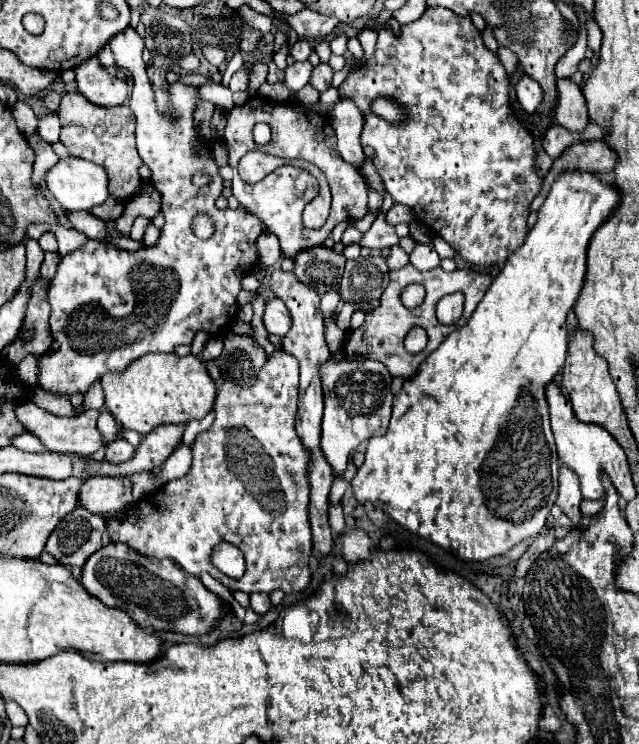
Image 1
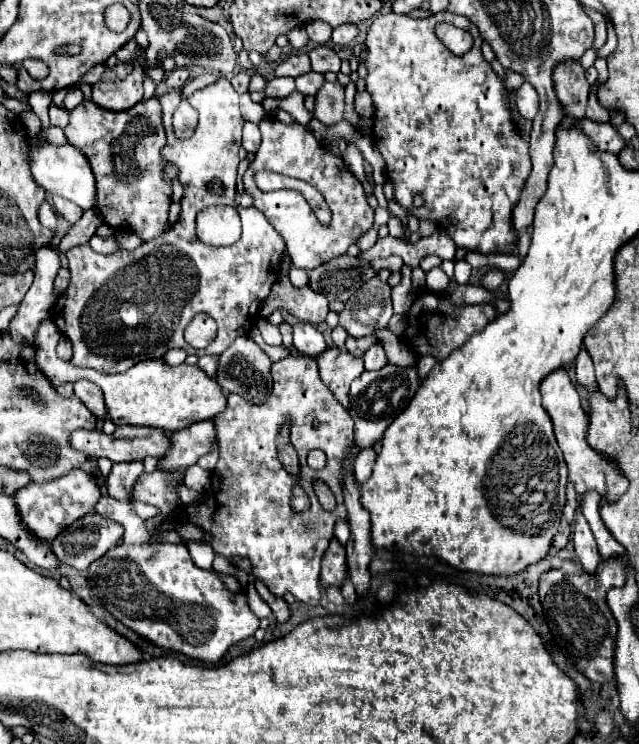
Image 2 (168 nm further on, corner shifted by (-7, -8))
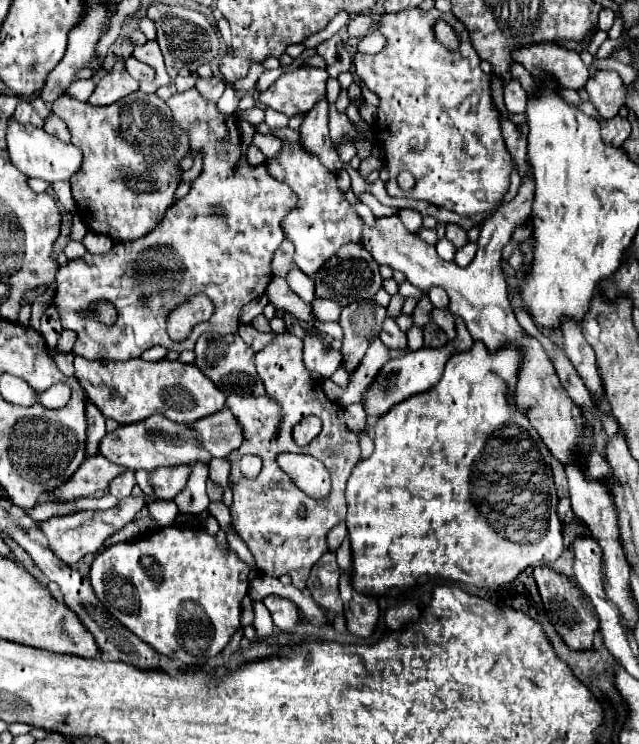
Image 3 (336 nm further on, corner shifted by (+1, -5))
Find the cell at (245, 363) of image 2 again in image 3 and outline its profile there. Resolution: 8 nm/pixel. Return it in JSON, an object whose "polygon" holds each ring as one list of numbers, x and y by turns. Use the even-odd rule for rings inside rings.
{"polygon":[[205,333,197,339,195,345,195,365,225,393,237,393,237,395,263,395,265,385,257,375,255,369,255,353,249,351,249,347,243,343,239,335,217,335,217,333]]}

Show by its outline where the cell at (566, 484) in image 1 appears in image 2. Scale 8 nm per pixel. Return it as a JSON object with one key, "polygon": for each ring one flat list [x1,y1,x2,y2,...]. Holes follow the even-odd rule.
{"polygon":[[577,508,577,524,573,532,573,542,575,542,575,554,583,566,585,572,595,574,597,566,601,562,601,556,597,552,597,542,593,540,593,532,589,524,585,524,585,518,581,516,581,510]]}

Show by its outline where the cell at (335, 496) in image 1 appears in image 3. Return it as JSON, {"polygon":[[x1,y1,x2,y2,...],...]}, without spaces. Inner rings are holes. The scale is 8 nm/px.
{"polygon":[[337,523,337,525,329,531,329,535,327,535,327,545,329,545,329,549,331,549,331,551,335,551,335,549,341,545,341,541,343,541,345,533,347,533,345,523]]}

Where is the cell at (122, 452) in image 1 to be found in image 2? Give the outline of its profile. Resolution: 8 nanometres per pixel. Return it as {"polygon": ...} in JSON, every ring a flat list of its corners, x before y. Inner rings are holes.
{"polygon":[[143,462,137,464,113,464,113,470,107,478,109,496,121,502,131,502,133,484,143,474]]}

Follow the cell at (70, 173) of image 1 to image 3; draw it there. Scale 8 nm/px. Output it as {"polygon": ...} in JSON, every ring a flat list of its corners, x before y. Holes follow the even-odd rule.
{"polygon":[[11,119,7,125,7,149,9,149,11,163,21,173,25,173,27,177,45,179,47,183,69,181,81,167,81,151,75,145,63,143,57,137,45,133,43,129,35,129,33,125,17,123,15,119]]}

